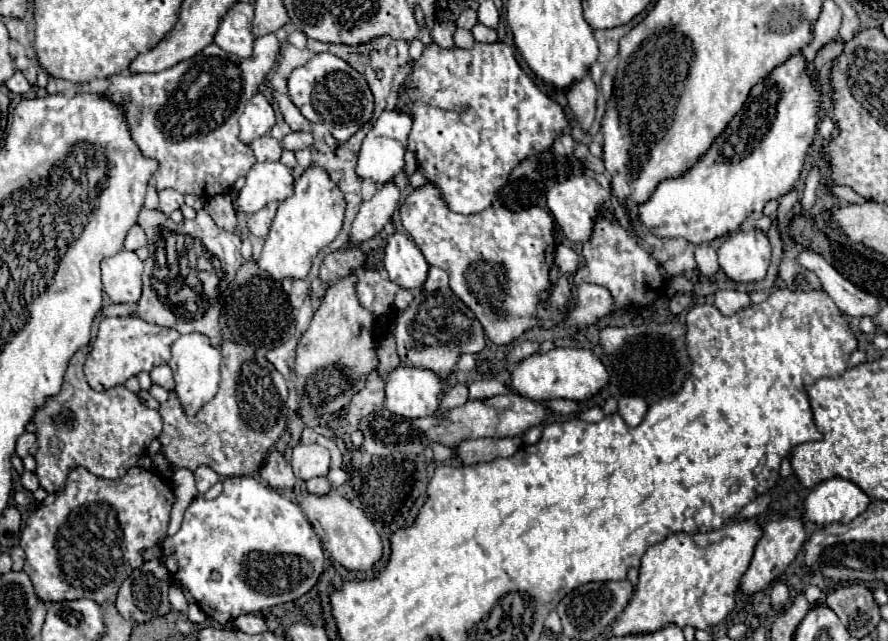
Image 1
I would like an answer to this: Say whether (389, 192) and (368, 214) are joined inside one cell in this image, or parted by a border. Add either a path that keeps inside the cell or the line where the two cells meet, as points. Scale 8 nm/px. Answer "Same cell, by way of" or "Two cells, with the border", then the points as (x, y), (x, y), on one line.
Same cell, by way of (374, 204)

